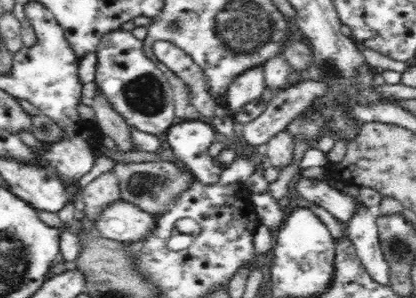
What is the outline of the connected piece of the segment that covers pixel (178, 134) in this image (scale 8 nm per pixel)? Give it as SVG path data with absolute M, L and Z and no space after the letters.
M177 121L167 129L165 137L173 153L203 184L215 184L219 180L221 167L209 155L209 146L218 137L209 123L196 121Z

